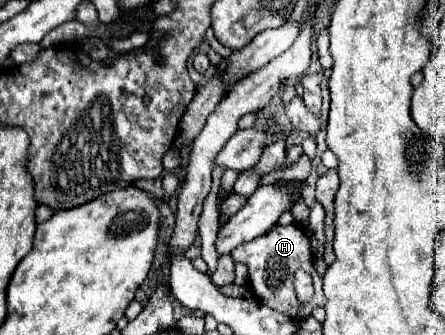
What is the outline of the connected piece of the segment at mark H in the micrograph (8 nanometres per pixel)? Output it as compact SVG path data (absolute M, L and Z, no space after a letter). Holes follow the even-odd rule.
M295 223L283 227L275 225L267 235L257 237L249 243L239 245L231 253L235 263L245 263L249 269L249 285L253 289L253 295L267 307L285 313L291 319L307 319L317 307L325 307L325 295L323 295L323 277L315 271L313 267L313 255L309 249L309 237L303 229L299 229ZM295 269L305 269L313 277L313 287L315 287L315 299L307 307L299 307L293 291L293 273Z

